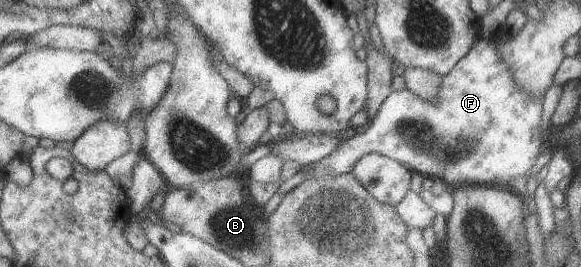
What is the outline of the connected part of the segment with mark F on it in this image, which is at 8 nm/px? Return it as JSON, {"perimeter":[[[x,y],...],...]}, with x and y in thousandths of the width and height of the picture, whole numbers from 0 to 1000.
{"perimeter":[[[826,142],[824,154],[811,180],[799,213],[792,213],[792,228],[785,228],[785,243],[778,251],[773,273],[768,273],[761,288],[761,311],[757,311],[757,333],[754,333],[747,363],[737,363],[737,371],[723,371],[716,363],[713,348],[706,348],[702,333],[692,333],[692,341],[673,341],[673,348],[657,378],[647,431],[640,442],[640,453],[633,461],[633,483],[623,502],[609,506],[606,521],[592,521],[589,536],[582,543],[578,566],[568,573],[568,588],[558,588],[551,603],[540,603],[537,614],[523,622],[523,655],[527,663],[578,663],[578,655],[604,648],[604,625],[627,581],[628,573],[651,573],[651,581],[661,581],[670,596],[685,603],[699,622],[709,648],[721,648],[728,667],[738,667],[744,674],[757,674],[766,697],[778,700],[799,700],[799,693],[861,693],[871,697],[878,663],[888,663],[909,648],[916,618],[919,618],[924,588],[929,573],[929,547],[933,543],[929,506],[929,434],[933,416],[935,363],[926,371],[909,371],[885,311],[881,296],[881,273],[878,258],[871,251],[871,236],[861,221],[861,199],[854,191],[854,169],[850,154]]]}

